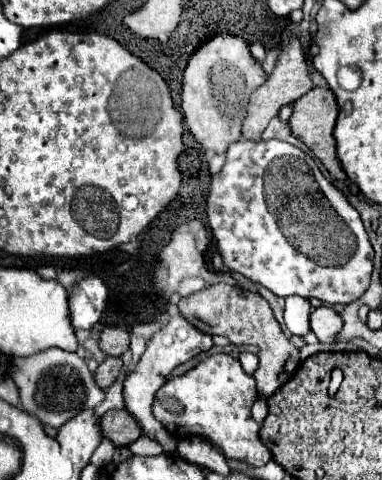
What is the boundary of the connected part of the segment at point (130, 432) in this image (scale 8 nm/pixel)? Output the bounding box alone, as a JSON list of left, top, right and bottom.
[100,409,142,447]

